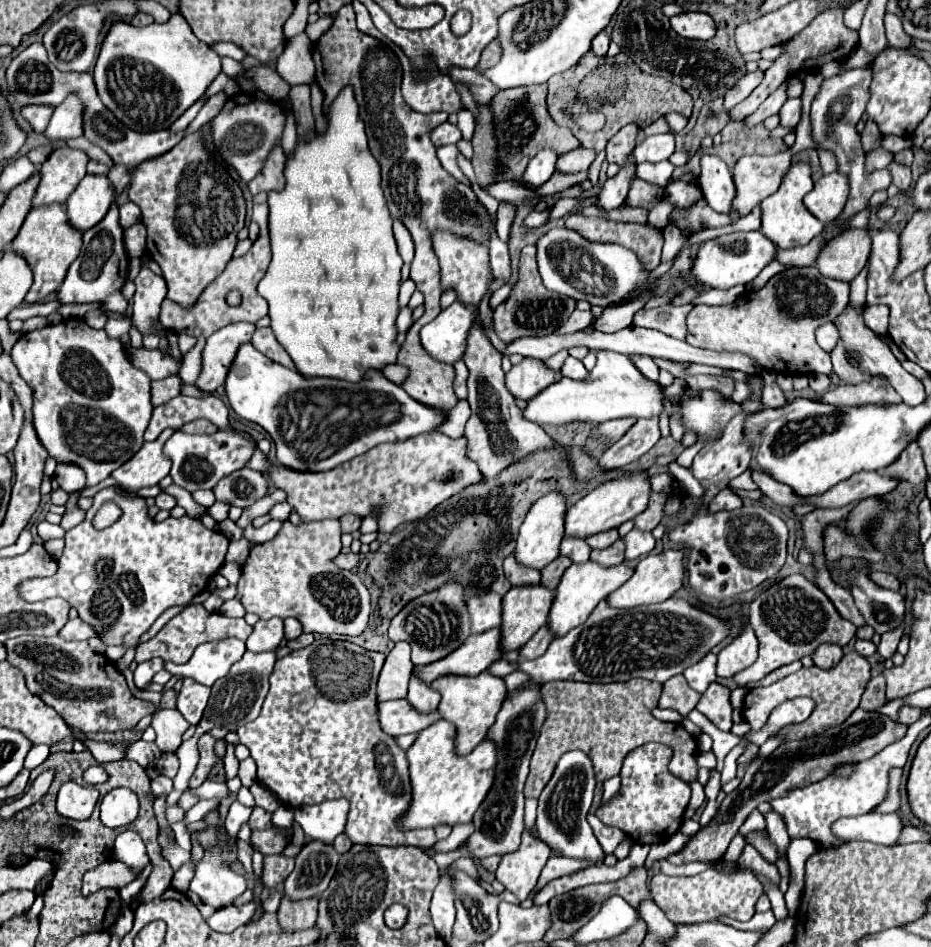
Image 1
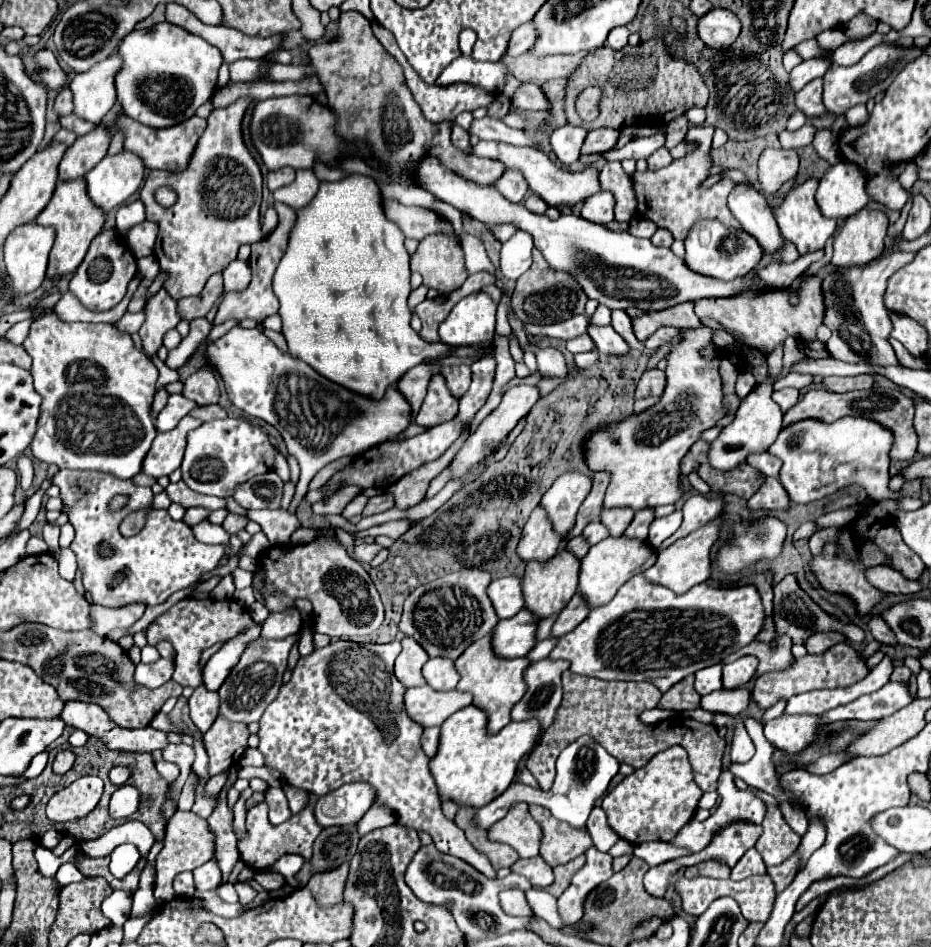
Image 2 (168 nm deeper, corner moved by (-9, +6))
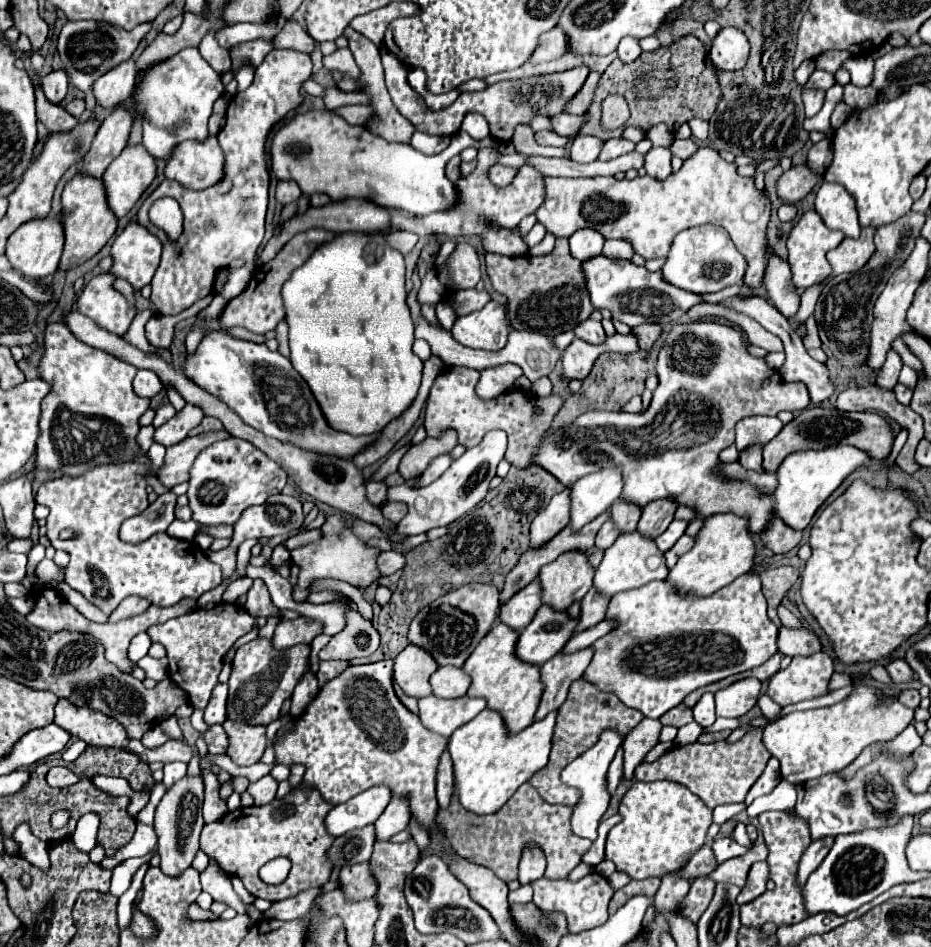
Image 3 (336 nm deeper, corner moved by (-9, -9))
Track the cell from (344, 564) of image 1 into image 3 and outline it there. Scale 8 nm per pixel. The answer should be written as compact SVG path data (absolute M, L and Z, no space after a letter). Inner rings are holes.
M390 550L390 552L382 552L378 556L378 570L382 572L382 576L390 576L394 572L398 572L404 566L404 556Z

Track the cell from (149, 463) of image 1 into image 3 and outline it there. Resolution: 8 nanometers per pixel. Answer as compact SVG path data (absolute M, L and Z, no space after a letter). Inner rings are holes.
M210 432L210 434L198 434L198 436L188 436L186 440L166 448L166 458L164 464L158 470L158 480L170 490L180 482L188 480L190 466L194 458L200 454L202 448L208 444L226 438L228 432Z

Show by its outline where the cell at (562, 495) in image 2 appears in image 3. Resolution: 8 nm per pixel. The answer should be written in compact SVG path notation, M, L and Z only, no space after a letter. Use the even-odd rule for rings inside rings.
M602 470L580 478L570 490L570 528L582 528L612 506L622 492L620 470Z

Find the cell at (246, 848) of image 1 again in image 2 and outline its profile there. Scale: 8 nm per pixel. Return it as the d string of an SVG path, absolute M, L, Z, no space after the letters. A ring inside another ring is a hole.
M240 795L237 802L233 807L233 826L234 826L234 833L237 839L241 839L246 835L246 826L245 826L245 819L246 819L246 809L245 809L246 799Z

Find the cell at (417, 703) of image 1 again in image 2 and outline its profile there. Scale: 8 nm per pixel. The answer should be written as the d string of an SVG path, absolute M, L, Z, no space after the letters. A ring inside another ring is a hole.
M442 657L428 659L422 673L426 677L426 683L432 689L438 689L438 691L450 691L460 681L460 675L458 675L458 671L454 667L454 661L442 659Z

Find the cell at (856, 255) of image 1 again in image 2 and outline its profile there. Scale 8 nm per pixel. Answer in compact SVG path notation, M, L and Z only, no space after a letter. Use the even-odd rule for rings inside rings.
M862 209L854 217L848 217L834 237L832 263L844 267L862 265L874 259L884 247L886 229L888 217L882 211Z

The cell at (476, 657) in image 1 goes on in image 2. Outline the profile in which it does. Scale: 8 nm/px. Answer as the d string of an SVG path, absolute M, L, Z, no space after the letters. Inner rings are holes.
M522 609L518 615L500 621L492 631L494 651L506 659L526 657L536 645L538 621L540 619L528 609Z

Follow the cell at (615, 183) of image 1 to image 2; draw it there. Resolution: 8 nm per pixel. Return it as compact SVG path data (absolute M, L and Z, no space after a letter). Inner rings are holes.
M602 191L596 193L594 197L590 197L580 211L580 217L598 225L606 225L614 219L614 197L610 191Z

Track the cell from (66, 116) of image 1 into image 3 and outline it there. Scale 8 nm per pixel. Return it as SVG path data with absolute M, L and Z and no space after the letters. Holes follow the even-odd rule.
M134 60L122 62L118 68L112 68L94 82L94 98L104 110L114 110L118 104L126 102L132 96L136 80Z

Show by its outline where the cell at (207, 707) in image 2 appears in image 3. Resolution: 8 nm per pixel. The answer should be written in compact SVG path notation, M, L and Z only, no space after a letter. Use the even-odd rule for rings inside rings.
M220 724L208 726L208 730L202 732L202 738L204 738L206 744L208 744L208 752L212 752L212 754L222 754L222 752L226 752L228 736L226 736L226 732L224 732L224 728L222 728Z

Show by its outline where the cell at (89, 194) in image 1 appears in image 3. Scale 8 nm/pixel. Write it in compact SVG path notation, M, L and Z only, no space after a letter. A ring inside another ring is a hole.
M142 144L124 148L102 176L106 202L114 216L126 216L154 178L156 162L146 152L146 148Z

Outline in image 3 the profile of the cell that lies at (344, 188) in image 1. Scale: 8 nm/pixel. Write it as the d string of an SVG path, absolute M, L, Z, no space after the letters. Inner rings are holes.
M342 232L336 234L334 240L320 244L314 254L292 272L292 276L288 278L288 282L282 286L282 302L284 302L284 310L286 310L286 324L290 328L290 362L294 366L294 370L306 380L306 384L310 386L312 394L316 396L328 424L340 432L348 432L348 434L374 434L374 432L382 432L382 428L394 420L396 416L400 416L410 402L416 398L418 392L414 392L414 378L418 380L422 374L422 360L412 352L412 342L414 342L414 324L410 320L410 308L406 304L406 290L404 290L404 274L406 274L406 264L404 264L404 256L390 248L384 240L382 234L366 234L366 232Z

